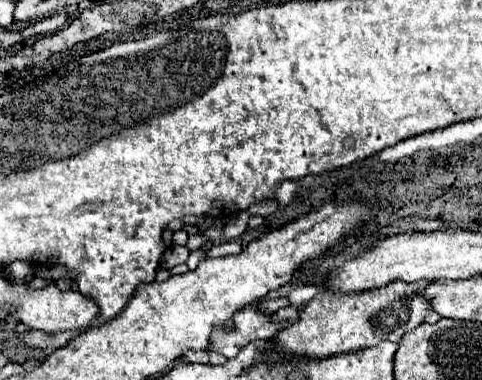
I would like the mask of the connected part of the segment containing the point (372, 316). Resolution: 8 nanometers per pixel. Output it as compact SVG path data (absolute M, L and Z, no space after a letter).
M398 279L380 289L362 291L362 295L332 295L322 291L302 307L286 307L272 315L274 321L292 321L276 335L278 349L282 353L310 355L314 359L322 359L372 347L380 343L380 339L398 343L404 333L424 323L426 315L432 311L428 301L420 295L422 287L428 285L430 281L426 279L416 283L404 283Z

